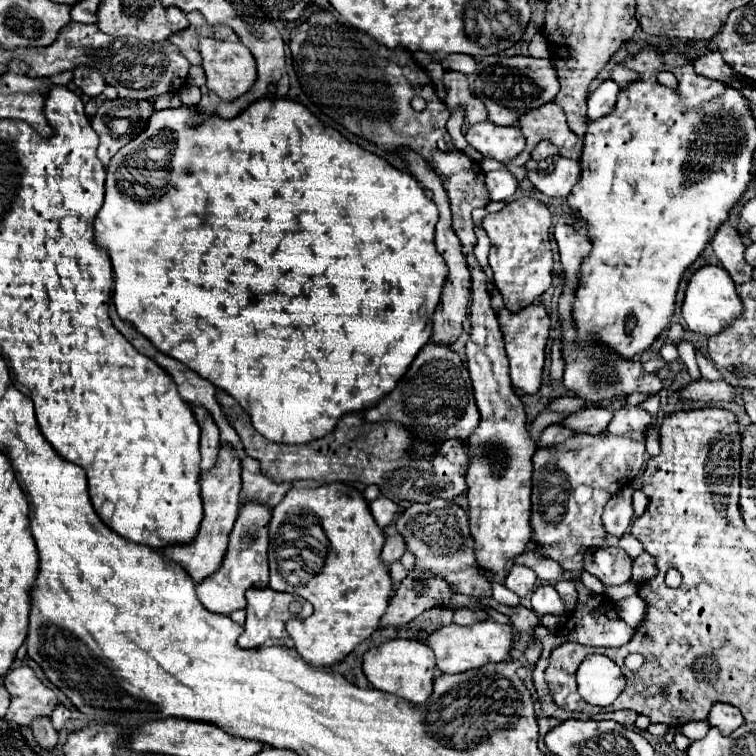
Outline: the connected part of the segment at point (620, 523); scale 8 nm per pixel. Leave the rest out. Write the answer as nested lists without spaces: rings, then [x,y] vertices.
[[[632,487],[620,489],[620,493],[616,493],[616,497],[612,497],[612,501],[608,501],[604,507],[602,521],[608,535],[612,537],[622,537],[632,523],[632,491]]]

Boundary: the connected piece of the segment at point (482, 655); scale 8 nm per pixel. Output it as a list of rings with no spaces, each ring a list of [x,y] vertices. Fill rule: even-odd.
[[[492,619],[470,627],[460,627],[452,623],[452,625],[438,627],[434,633],[430,633],[426,639],[426,645],[434,651],[436,665],[442,673],[462,673],[468,669],[478,669],[486,663],[504,661],[512,647],[512,627],[496,623]]]

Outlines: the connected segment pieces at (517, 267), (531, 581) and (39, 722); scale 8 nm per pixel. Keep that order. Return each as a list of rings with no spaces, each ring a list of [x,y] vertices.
[[[520,197],[508,203],[500,213],[486,215],[482,221],[490,237],[490,269],[504,307],[512,313],[532,305],[552,283],[552,249],[550,249],[550,211],[536,199]]]
[[[514,565],[514,567],[510,569],[504,585],[506,585],[510,591],[514,591],[516,595],[526,597],[528,593],[532,593],[532,591],[536,589],[538,577],[536,577],[536,573],[534,573],[532,569],[528,569],[528,567],[524,567],[524,565]]]
[[[38,717],[32,723],[32,733],[34,733],[36,743],[42,749],[46,749],[46,751],[52,751],[58,745],[58,733],[54,731],[54,727],[52,727],[52,723],[50,723],[48,717]]]

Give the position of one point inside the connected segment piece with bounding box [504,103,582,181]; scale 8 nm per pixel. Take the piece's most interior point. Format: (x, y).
(548, 122)

